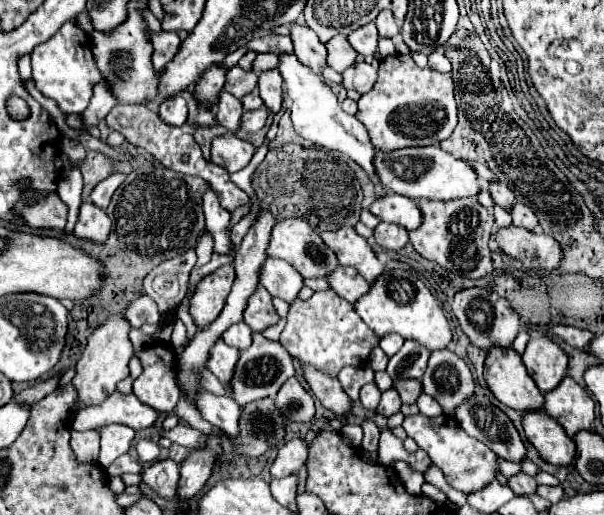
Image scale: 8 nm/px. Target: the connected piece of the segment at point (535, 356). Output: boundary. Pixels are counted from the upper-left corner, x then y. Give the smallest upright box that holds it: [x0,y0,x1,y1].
[522,337,568,393]

